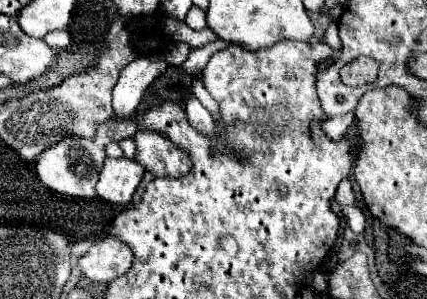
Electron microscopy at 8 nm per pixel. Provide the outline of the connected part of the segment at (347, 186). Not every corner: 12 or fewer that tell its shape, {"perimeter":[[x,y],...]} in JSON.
{"perimeter":[[348,179],[340,182],[335,199],[340,209],[360,207]]}

